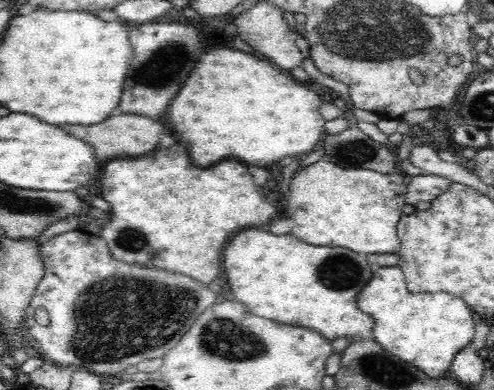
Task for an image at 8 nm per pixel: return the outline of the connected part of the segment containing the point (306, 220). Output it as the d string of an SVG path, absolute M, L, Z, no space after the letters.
M321 158L321 162L313 164L313 166L307 166L305 170L301 170L301 174L295 174L293 182L291 182L291 204L289 204L289 212L291 212L291 218L295 222L293 226L293 236L297 236L299 240L307 242L313 246L343 246L343 248L349 248L358 254L365 254L367 256L371 254L398 254L401 242L397 233L399 222L402 218L403 206L406 204L404 194L406 193L408 178L399 172L395 173L382 173L376 170L367 170L366 168L360 168L355 170L347 170L329 162L326 158Z

